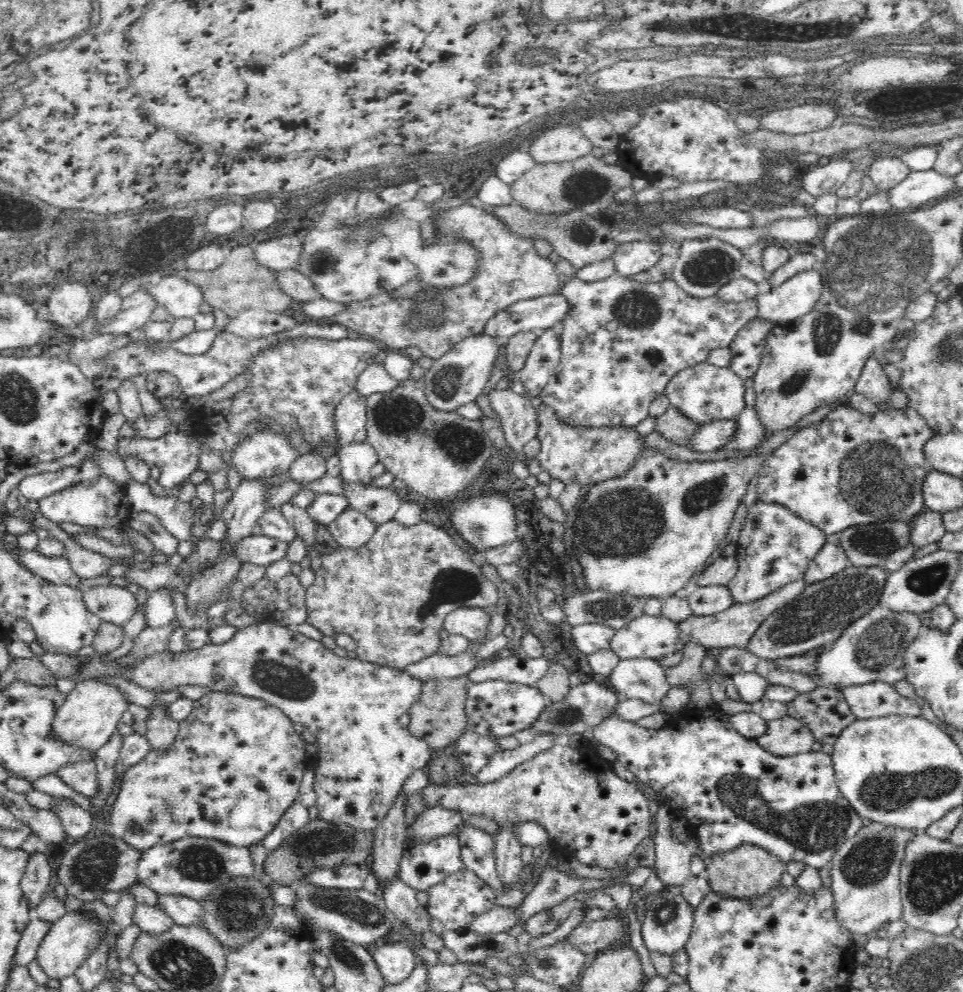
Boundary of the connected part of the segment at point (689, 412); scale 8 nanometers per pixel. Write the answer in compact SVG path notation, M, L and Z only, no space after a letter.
M704 362L678 372L667 384L664 393L670 405L701 425L718 419L735 419L745 408L744 390L744 381L729 367L717 368Z

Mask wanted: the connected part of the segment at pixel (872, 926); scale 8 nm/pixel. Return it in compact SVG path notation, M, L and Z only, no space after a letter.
M865 822L856 836L837 849L830 863L831 891L835 917L846 930L871 937L881 933L882 924L902 919L900 869L908 842L916 833L916 830L894 828L879 822Z

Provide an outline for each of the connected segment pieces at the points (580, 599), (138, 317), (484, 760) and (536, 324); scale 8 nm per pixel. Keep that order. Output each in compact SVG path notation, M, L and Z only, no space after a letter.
M587 589L588 592L584 594L578 594L574 598L568 598L566 602L558 602L563 606L565 612L564 620L567 620L573 627L578 626L578 624L605 624L610 628L615 628L615 630L620 630L624 628L624 625L630 624L632 620L636 620L638 616L644 615L644 605L646 604L647 597L632 596L630 593L611 593L606 591L592 591Z
M142 288L123 300L122 311L110 320L108 324L96 324L96 334L129 334L132 330L142 328L147 322L152 321L152 314L156 309L156 300L148 290Z
M469 731L456 742L456 747L461 755L463 770L475 778L495 755L503 752L492 737Z
M560 292L520 300L488 320L484 333L499 336L505 342L518 332L535 329L541 331L562 322L570 308L570 303Z

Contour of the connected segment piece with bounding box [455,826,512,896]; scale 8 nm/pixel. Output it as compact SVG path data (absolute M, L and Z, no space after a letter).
M464 826L456 830L456 836L461 847L461 860L466 870L475 872L492 890L497 896L504 893L506 890L512 888L506 888L506 885L502 883L500 875L496 870L496 858L495 858L495 840L493 836L482 828Z

